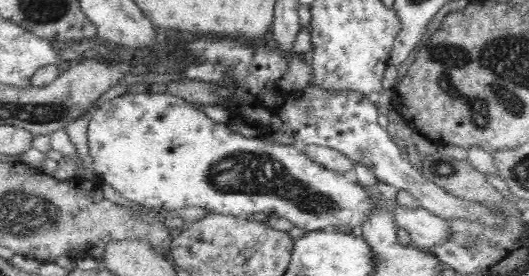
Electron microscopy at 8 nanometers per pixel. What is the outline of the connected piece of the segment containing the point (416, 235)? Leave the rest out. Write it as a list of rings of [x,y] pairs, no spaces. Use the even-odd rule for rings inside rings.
[[[396,205],[396,214],[398,214],[397,226],[410,233],[413,248],[418,250],[434,251],[438,247],[444,247],[454,237],[450,223],[439,219],[424,208],[418,211],[405,211]]]

